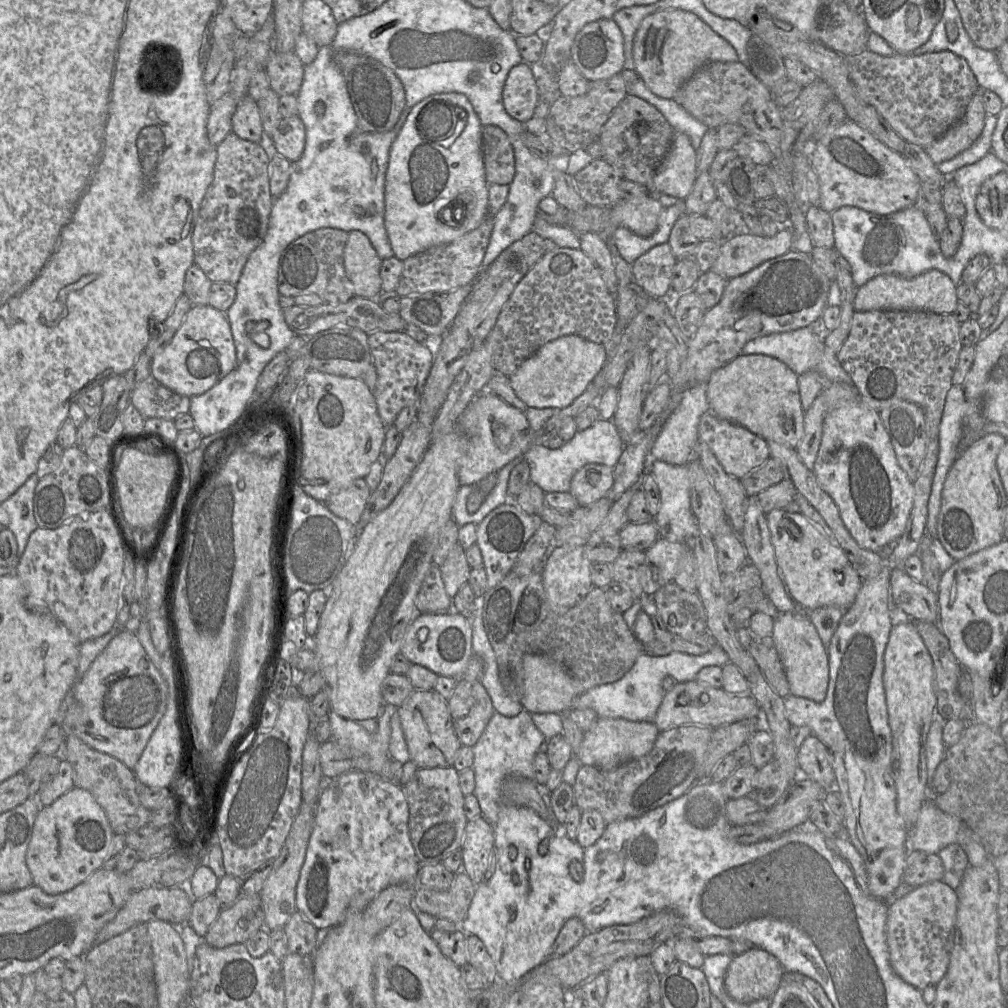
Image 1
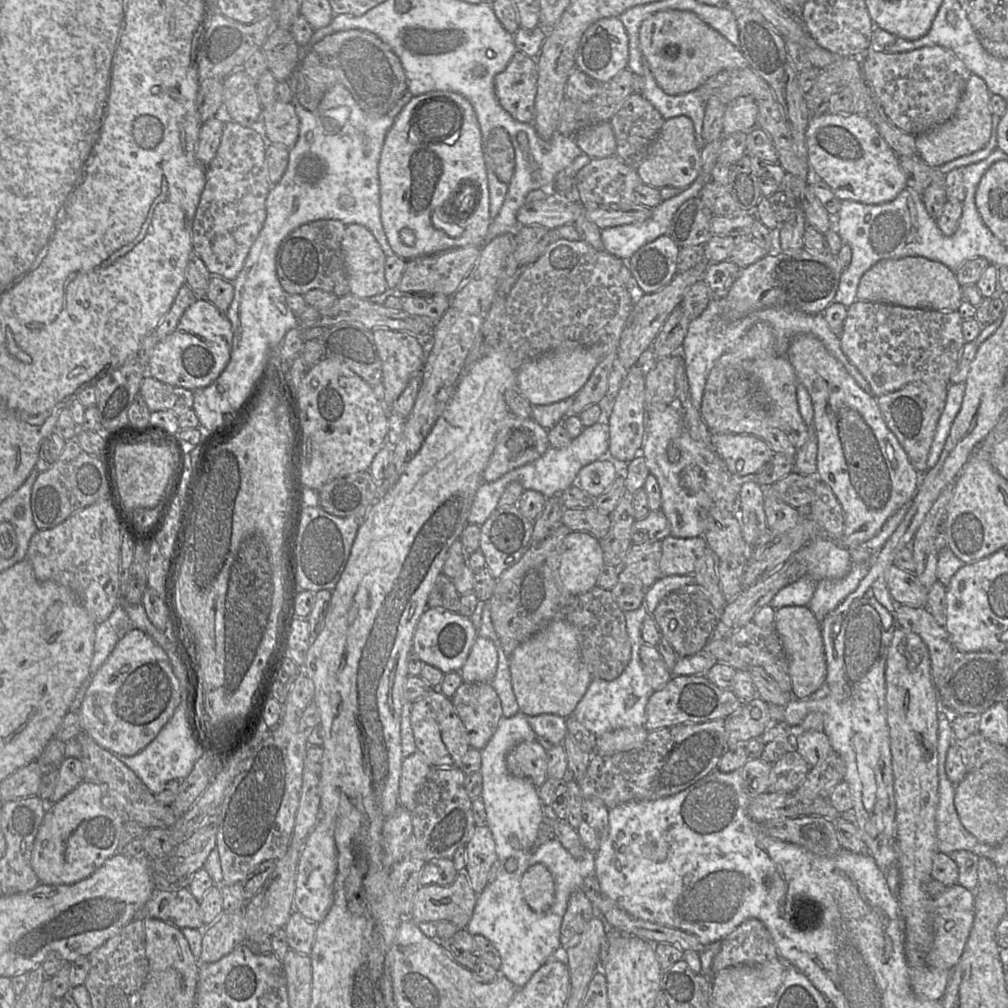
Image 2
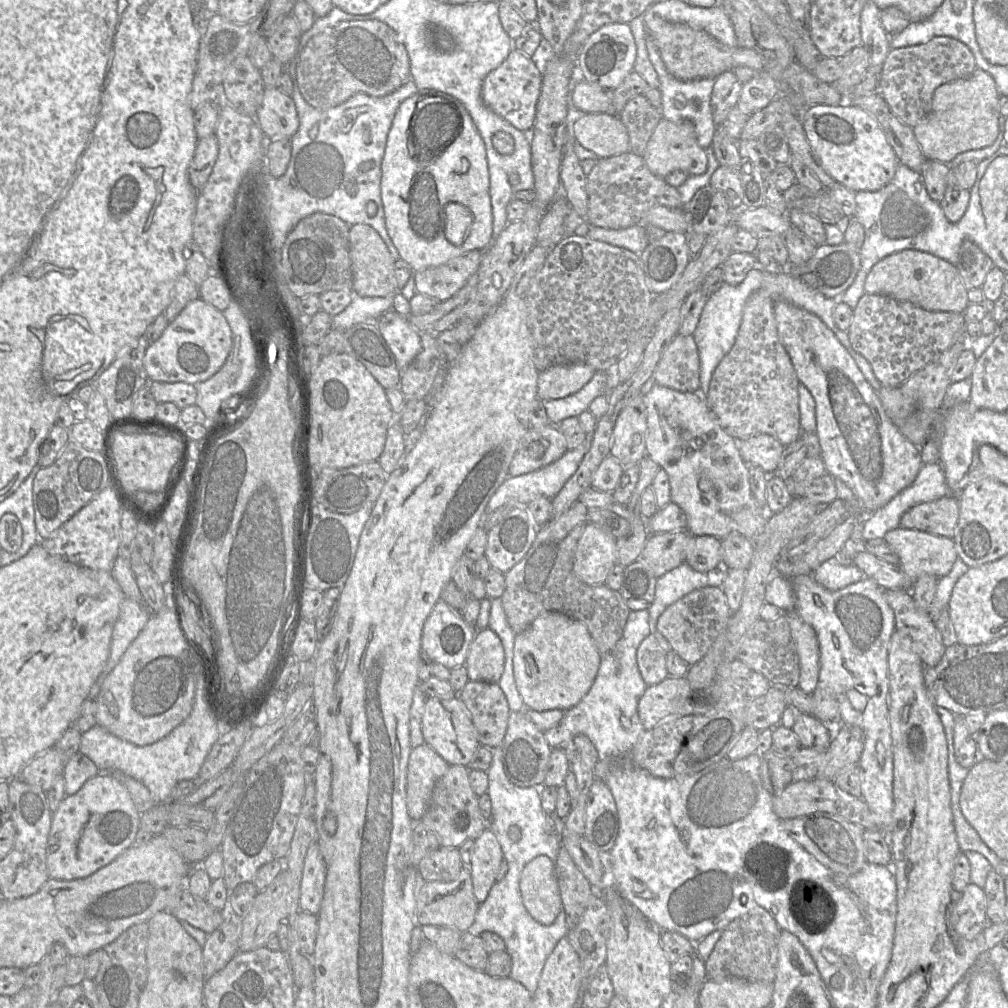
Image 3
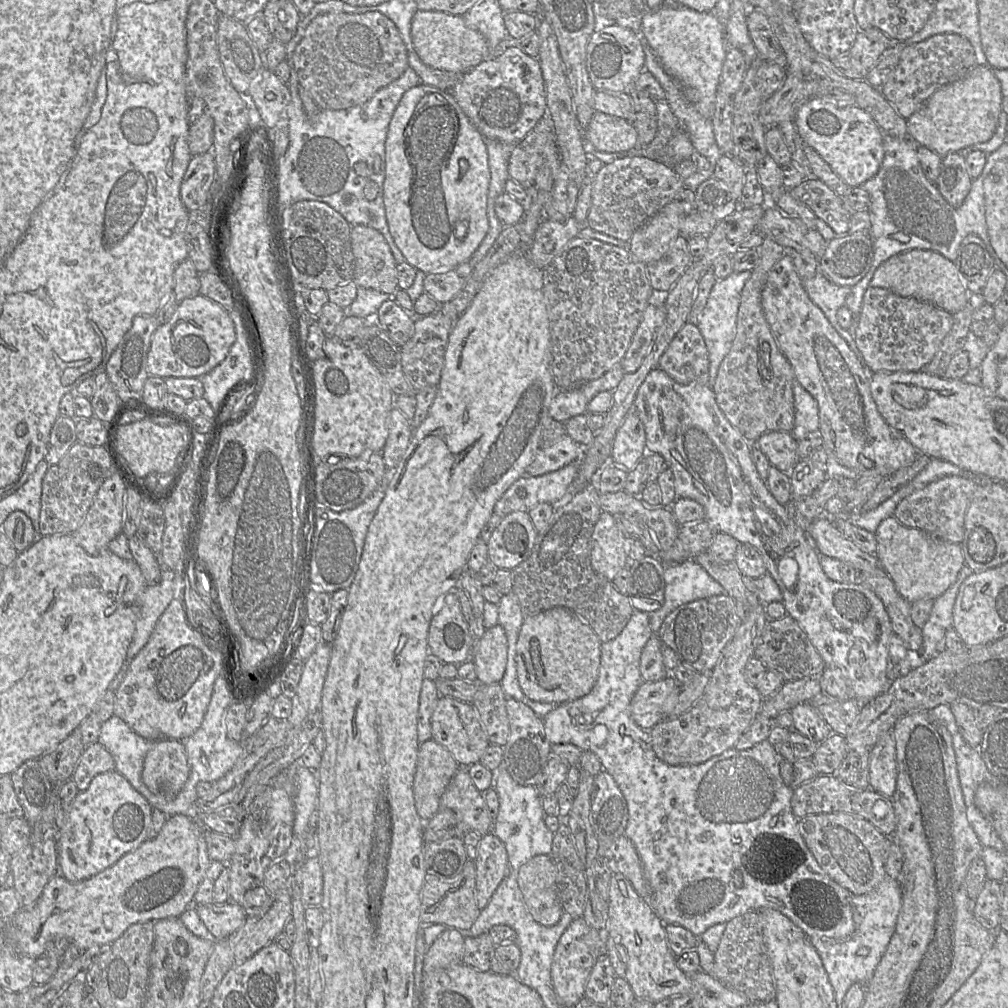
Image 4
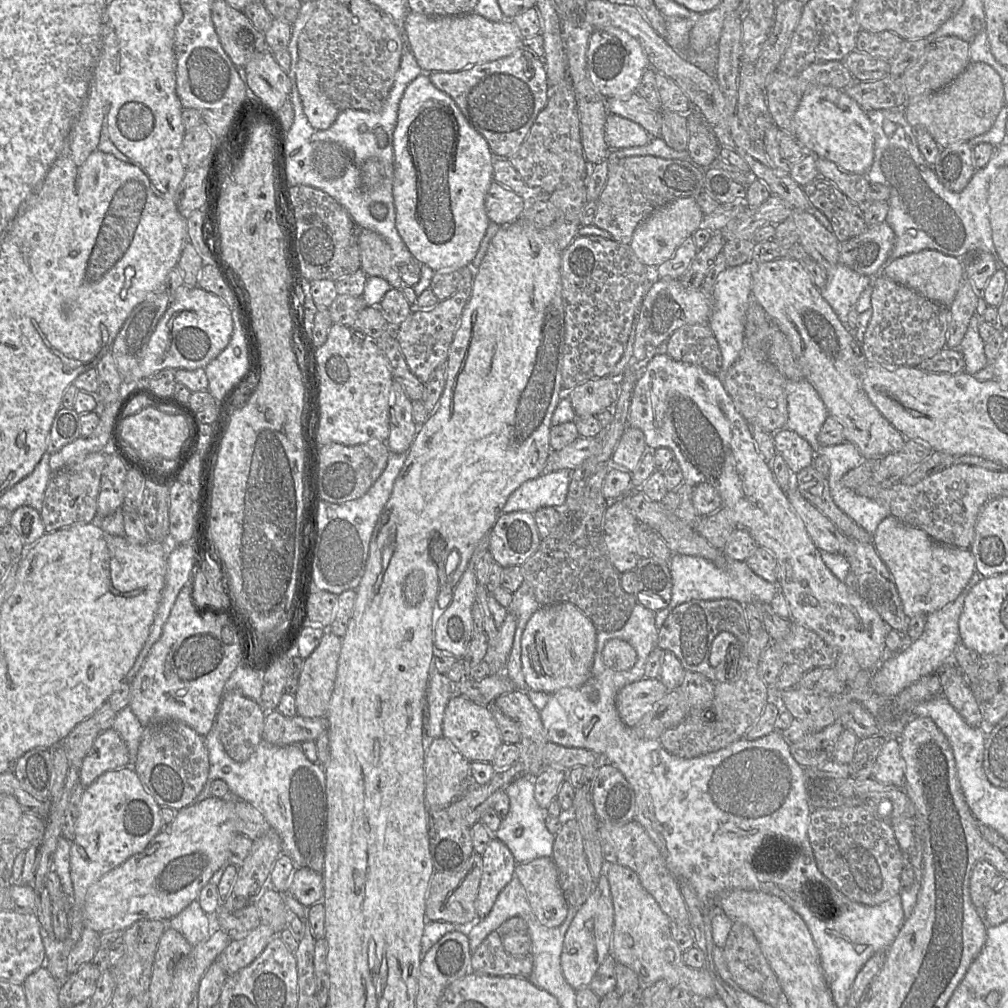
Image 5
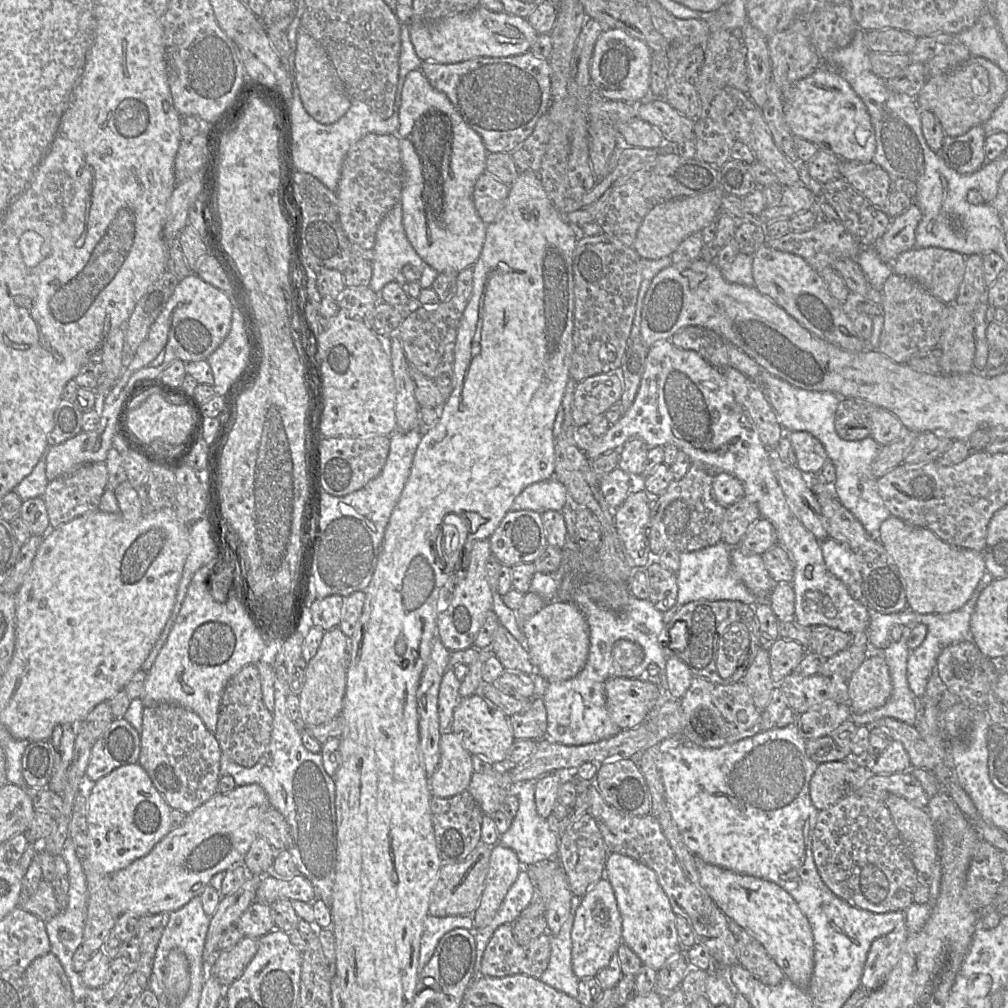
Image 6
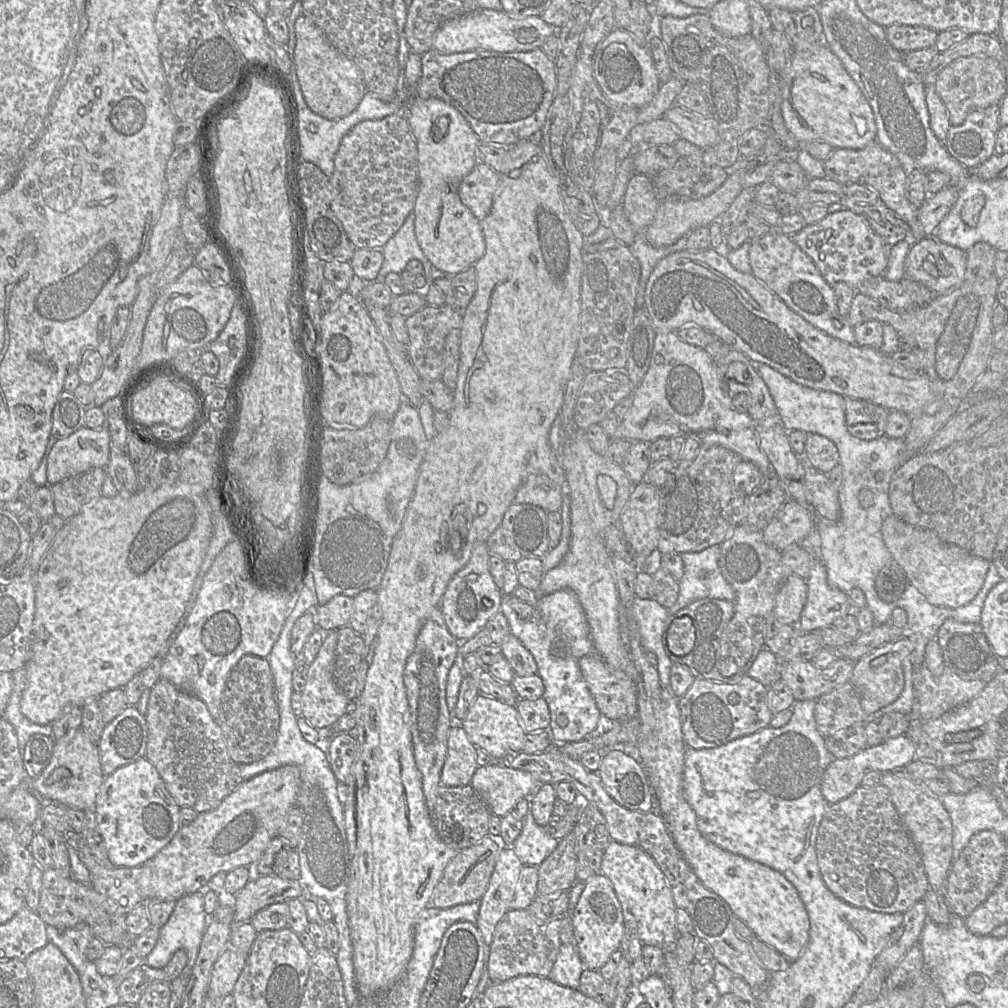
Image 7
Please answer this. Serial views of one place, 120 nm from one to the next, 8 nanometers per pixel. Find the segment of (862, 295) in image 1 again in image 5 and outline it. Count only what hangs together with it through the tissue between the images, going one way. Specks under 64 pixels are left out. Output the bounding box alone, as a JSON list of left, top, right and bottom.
[882,250,964,308]

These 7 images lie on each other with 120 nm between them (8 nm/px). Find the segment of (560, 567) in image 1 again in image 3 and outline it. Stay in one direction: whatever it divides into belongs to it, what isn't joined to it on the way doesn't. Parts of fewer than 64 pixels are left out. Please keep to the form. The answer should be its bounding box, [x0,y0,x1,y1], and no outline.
[573,524,618,586]

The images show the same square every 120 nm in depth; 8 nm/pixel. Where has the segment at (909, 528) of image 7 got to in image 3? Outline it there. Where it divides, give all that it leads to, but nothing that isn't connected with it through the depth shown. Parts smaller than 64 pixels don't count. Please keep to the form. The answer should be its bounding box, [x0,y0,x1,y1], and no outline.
[883,527,958,591]

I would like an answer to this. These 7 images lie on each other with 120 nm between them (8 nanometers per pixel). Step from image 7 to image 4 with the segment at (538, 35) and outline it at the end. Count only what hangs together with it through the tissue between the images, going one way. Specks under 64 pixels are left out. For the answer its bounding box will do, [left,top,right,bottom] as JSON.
[411,10,493,73]

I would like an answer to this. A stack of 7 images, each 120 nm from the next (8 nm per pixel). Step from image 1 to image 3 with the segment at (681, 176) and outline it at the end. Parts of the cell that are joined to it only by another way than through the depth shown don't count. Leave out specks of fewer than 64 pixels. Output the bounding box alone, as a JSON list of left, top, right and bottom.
[642,118,707,178]

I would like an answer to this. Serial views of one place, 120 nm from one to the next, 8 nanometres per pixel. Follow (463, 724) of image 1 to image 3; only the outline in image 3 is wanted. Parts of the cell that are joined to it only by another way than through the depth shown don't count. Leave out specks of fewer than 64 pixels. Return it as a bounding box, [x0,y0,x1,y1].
[457,681,510,746]

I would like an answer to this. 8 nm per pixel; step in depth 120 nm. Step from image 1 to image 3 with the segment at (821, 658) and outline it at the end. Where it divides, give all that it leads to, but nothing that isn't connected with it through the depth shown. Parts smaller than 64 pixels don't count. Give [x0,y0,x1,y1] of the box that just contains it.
[786,610,820,695]

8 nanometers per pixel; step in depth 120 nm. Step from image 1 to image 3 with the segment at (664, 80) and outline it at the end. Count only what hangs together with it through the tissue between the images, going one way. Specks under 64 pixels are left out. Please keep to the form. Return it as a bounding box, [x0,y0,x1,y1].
[643,9,763,80]

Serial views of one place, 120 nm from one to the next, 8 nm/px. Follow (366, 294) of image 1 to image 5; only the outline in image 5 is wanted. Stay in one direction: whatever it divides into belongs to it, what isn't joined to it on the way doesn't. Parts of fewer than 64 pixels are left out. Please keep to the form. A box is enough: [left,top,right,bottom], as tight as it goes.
[357,228,402,288]

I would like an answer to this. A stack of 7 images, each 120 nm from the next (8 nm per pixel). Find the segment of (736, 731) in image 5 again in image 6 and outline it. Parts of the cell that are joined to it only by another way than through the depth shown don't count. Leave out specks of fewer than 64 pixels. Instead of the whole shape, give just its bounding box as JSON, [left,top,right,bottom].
[741,647,776,712]

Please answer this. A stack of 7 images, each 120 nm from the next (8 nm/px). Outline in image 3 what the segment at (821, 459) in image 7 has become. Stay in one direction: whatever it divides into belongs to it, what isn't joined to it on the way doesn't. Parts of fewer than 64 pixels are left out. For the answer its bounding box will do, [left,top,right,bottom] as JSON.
[738,434,784,474]

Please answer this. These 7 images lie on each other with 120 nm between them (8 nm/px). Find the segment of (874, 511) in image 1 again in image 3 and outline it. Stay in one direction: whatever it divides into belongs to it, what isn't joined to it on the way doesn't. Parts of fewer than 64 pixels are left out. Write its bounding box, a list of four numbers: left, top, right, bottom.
[773,300,923,513]

